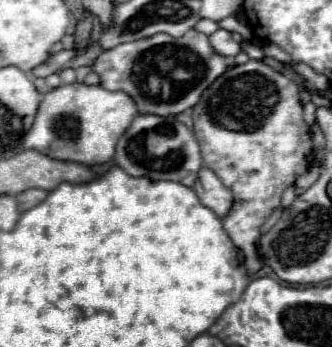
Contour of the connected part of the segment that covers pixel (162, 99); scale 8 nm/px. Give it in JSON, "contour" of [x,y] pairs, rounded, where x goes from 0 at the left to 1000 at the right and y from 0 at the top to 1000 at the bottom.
{"contour":[[[566,86],[548,110],[512,98],[464,98],[452,110],[355,127],[313,144],[277,184],[277,207],[301,219],[301,248],[319,259],[367,259],[404,294],[422,329],[530,334],[596,300],[608,265],[693,196],[693,173],[651,156],[627,104],[596,86]]]}

